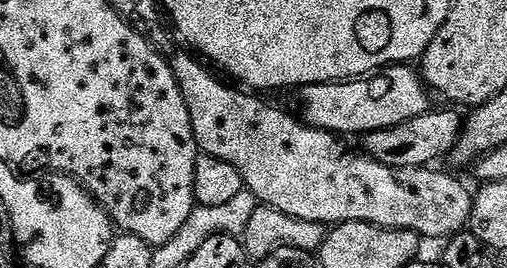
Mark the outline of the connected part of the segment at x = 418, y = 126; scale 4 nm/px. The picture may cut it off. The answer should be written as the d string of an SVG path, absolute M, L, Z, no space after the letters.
M435 107L426 113L417 115L417 119L406 121L397 127L366 134L362 138L364 145L362 148L365 150L366 156L371 157L377 163L385 163L394 170L431 167L436 164L434 161L439 161L442 157L443 160L450 158L459 133L463 130L465 117L458 108L443 108L447 109Z

